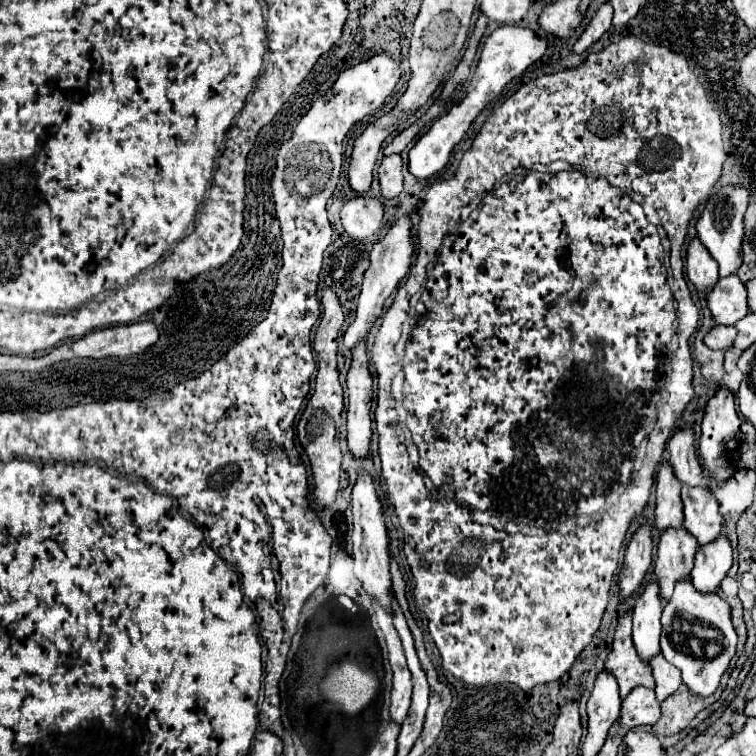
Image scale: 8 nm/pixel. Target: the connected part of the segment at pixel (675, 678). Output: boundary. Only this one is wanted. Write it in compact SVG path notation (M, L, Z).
M657 655L651 661L651 669L653 669L653 677L657 681L655 693L657 693L657 701L665 701L669 695L673 695L679 689L681 683L681 675L679 669L675 669L671 663L667 663L663 659L663 655Z

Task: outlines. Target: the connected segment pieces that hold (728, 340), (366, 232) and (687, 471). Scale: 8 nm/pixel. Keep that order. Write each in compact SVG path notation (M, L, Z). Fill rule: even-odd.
M715 325L707 335L705 335L705 345L709 349L731 349L733 341L737 337L737 329L735 327L725 327L725 325Z
M369 195L351 199L341 209L341 223L351 239L369 239L377 233L383 221L383 201Z
M681 427L669 439L669 463L673 467L675 477L689 487L701 485L701 465L697 461L693 431L689 427Z

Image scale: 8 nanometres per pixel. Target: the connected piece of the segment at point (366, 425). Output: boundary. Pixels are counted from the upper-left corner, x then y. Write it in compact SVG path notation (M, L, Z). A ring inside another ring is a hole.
M365 341L353 351L353 363L347 373L347 443L353 459L363 461L369 455L371 445L371 399L373 377L369 371L369 357Z

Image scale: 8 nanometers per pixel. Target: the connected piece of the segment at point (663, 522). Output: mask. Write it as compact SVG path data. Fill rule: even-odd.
M663 463L657 473L657 505L655 505L655 529L679 529L683 523L683 505L679 503L681 483L671 475L669 463Z

